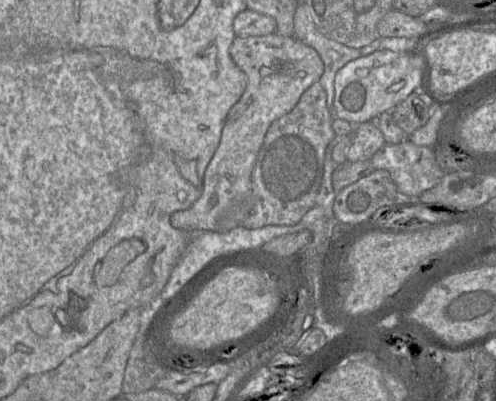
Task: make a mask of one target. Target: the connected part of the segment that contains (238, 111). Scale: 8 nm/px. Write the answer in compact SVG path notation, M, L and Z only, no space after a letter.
M277 33L264 36L236 36L230 48L230 55L245 74L247 84L242 96L227 115L218 147L204 174L200 197L189 208L176 211L170 216L171 225L186 232L227 232L242 226L245 218L253 210L252 171L267 130L275 120L296 106L304 91L318 82L324 72L324 64L317 51L294 36L282 36Z

